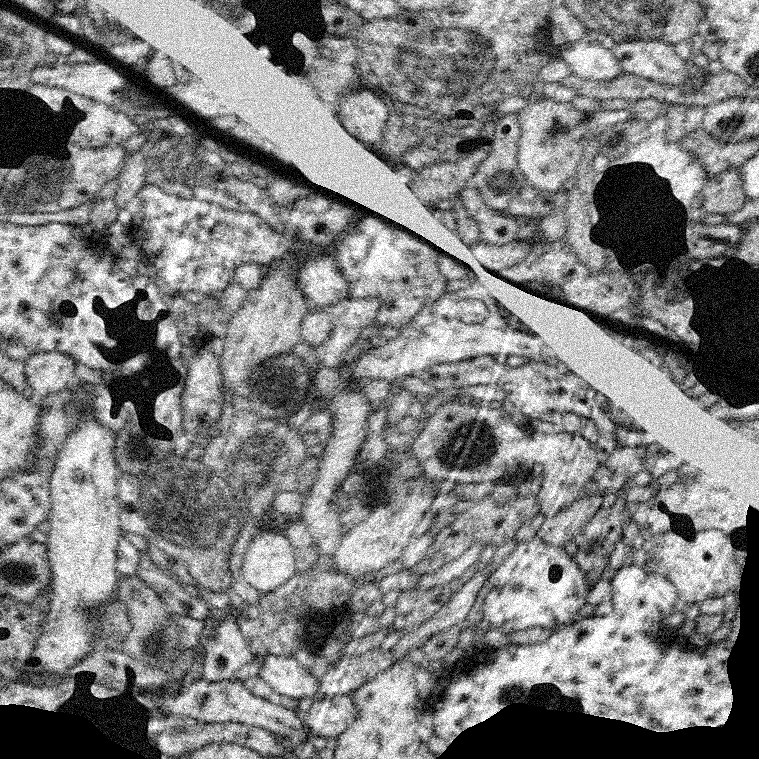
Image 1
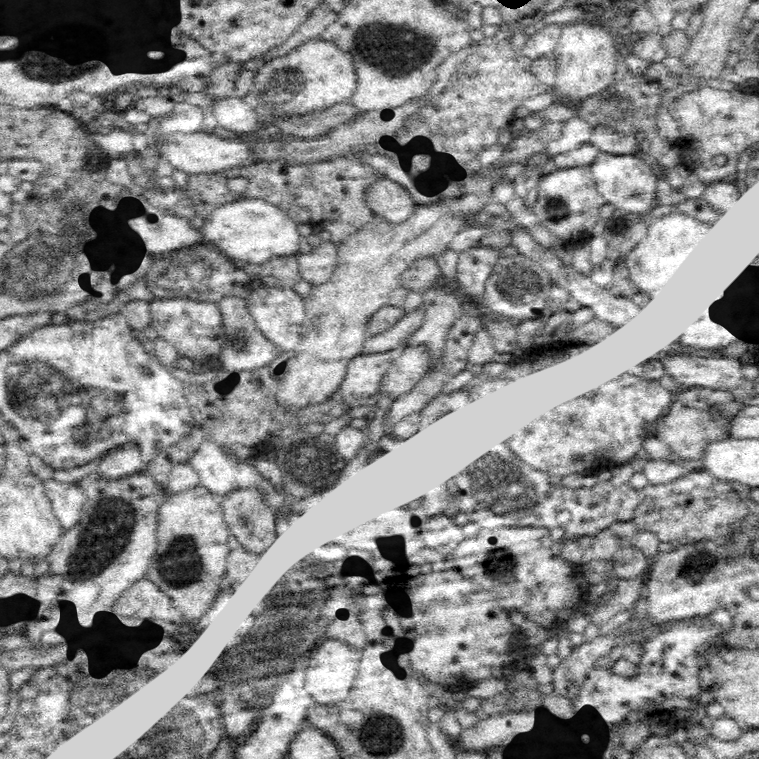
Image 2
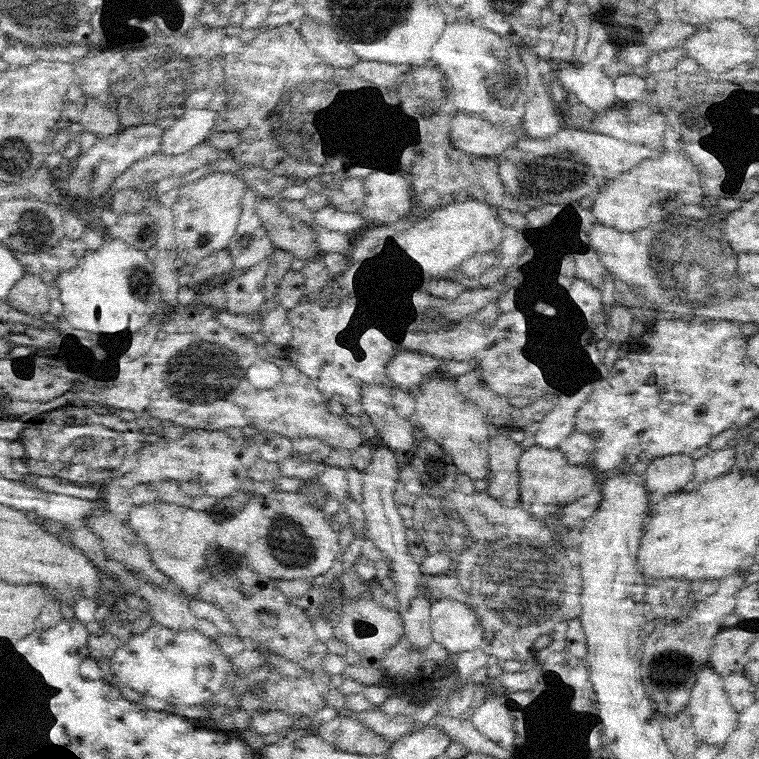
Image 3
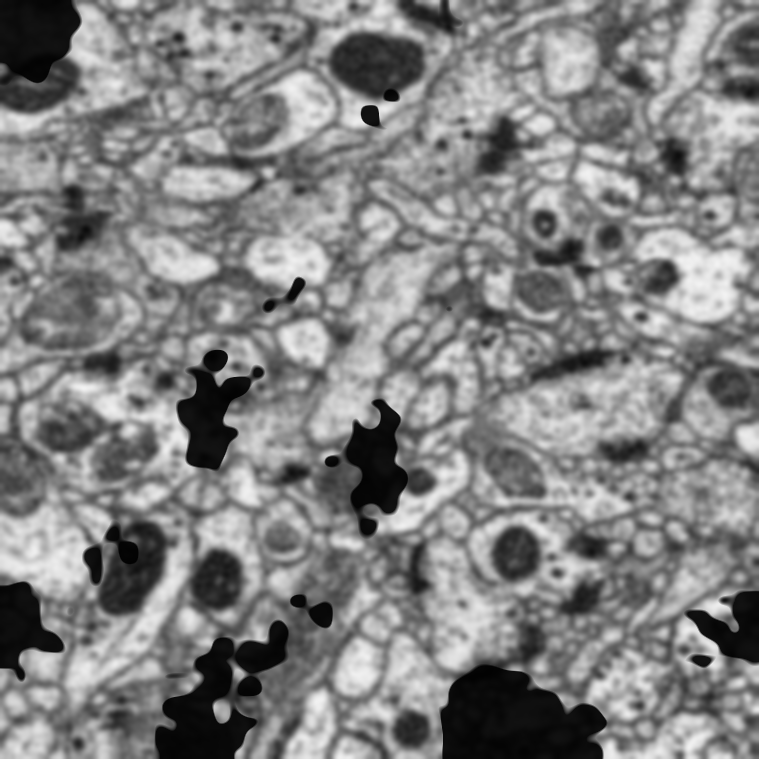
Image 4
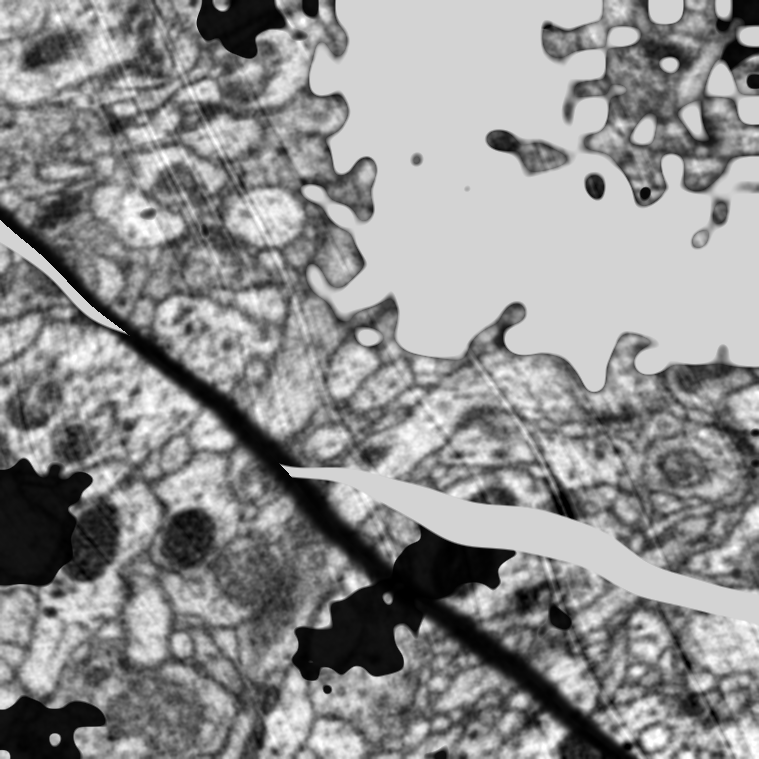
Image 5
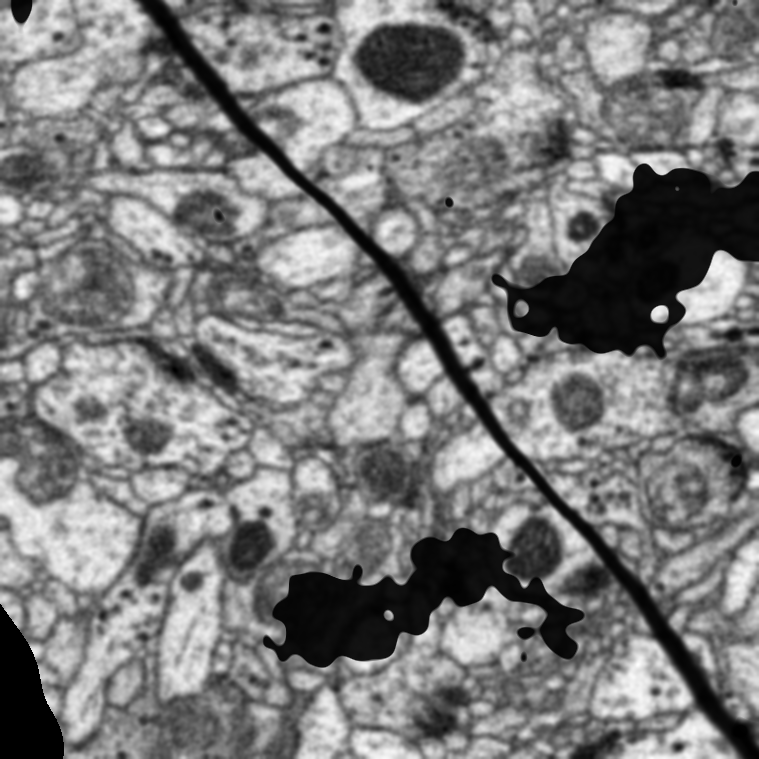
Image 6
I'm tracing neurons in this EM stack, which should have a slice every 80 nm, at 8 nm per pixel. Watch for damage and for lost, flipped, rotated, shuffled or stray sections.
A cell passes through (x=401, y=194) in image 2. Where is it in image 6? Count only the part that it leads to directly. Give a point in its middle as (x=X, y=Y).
(x=395, y=234)

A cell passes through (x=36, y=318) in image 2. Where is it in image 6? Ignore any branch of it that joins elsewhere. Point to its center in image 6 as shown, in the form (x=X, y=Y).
(x=44, y=362)

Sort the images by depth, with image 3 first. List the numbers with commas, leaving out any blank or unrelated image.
3, 1, 6, 5, 4, 2

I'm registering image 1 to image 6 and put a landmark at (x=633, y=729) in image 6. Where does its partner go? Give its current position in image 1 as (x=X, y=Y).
(x=506, y=641)

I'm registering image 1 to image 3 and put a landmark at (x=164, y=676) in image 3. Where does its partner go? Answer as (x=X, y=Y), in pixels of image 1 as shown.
(x=538, y=603)

